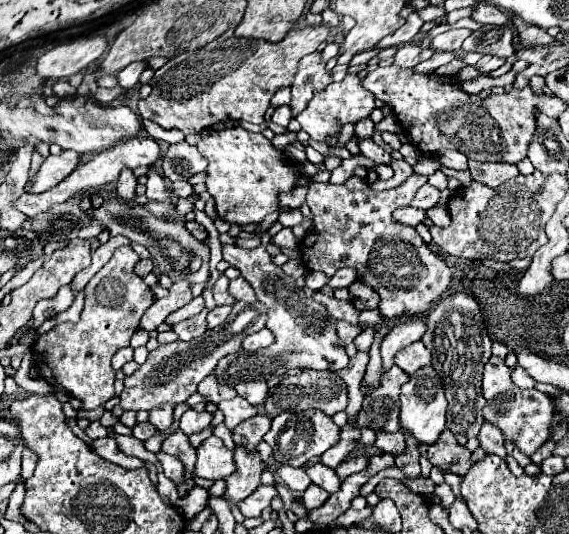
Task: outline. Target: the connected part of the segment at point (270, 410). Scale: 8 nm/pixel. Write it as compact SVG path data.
M303 370L297 376L285 378L281 384L269 388L269 398L265 400L265 410L271 418L275 418L281 412L287 410L309 410L317 408L323 410L327 416L333 416L339 410L345 410L347 406L347 386L335 372L317 372L317 370Z

